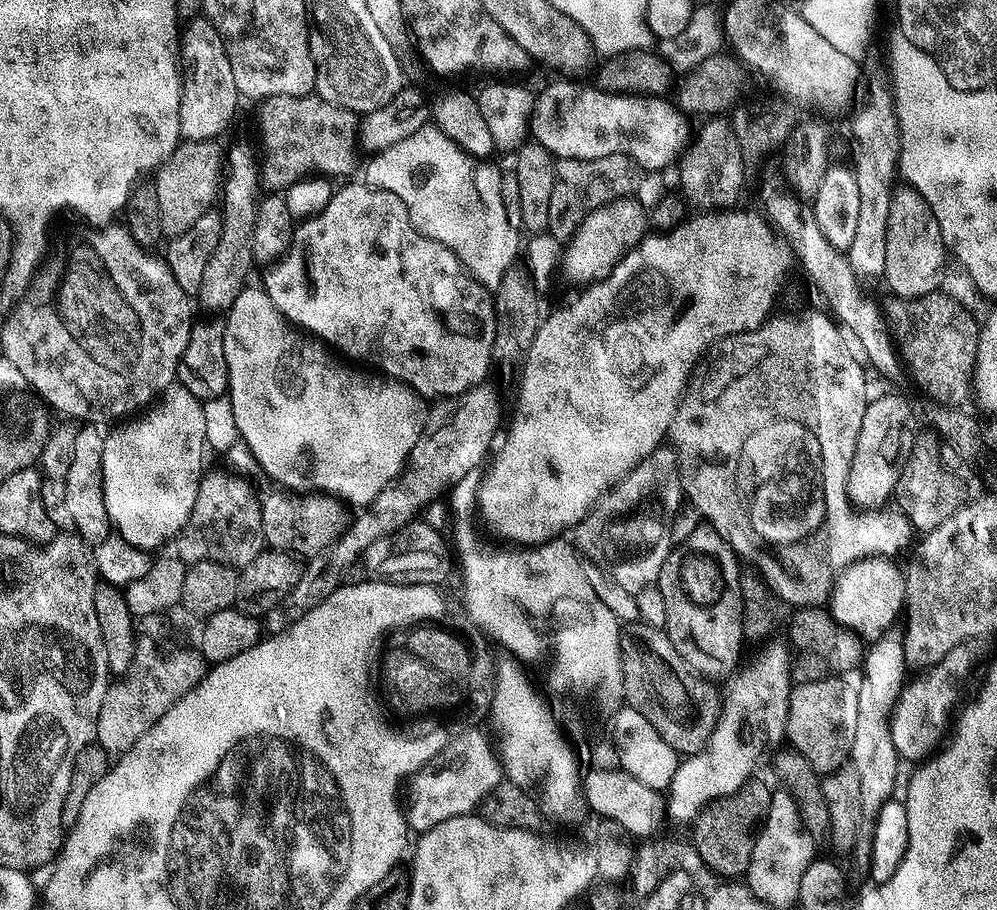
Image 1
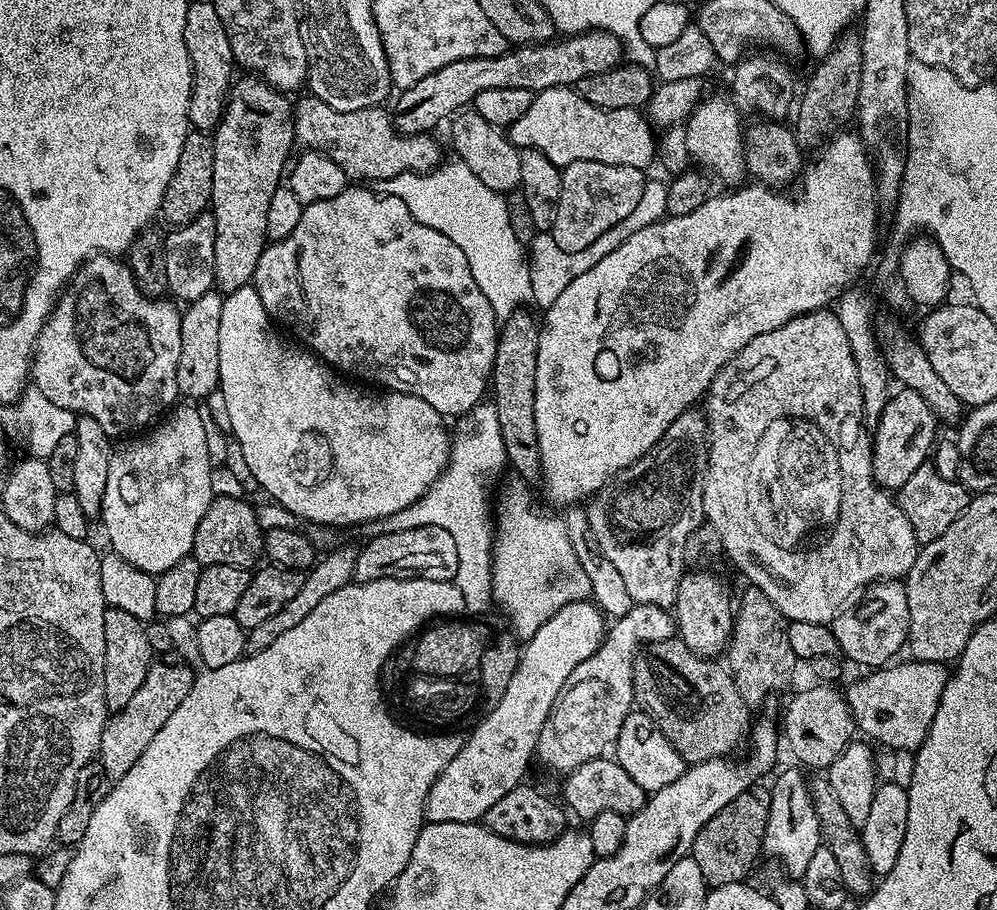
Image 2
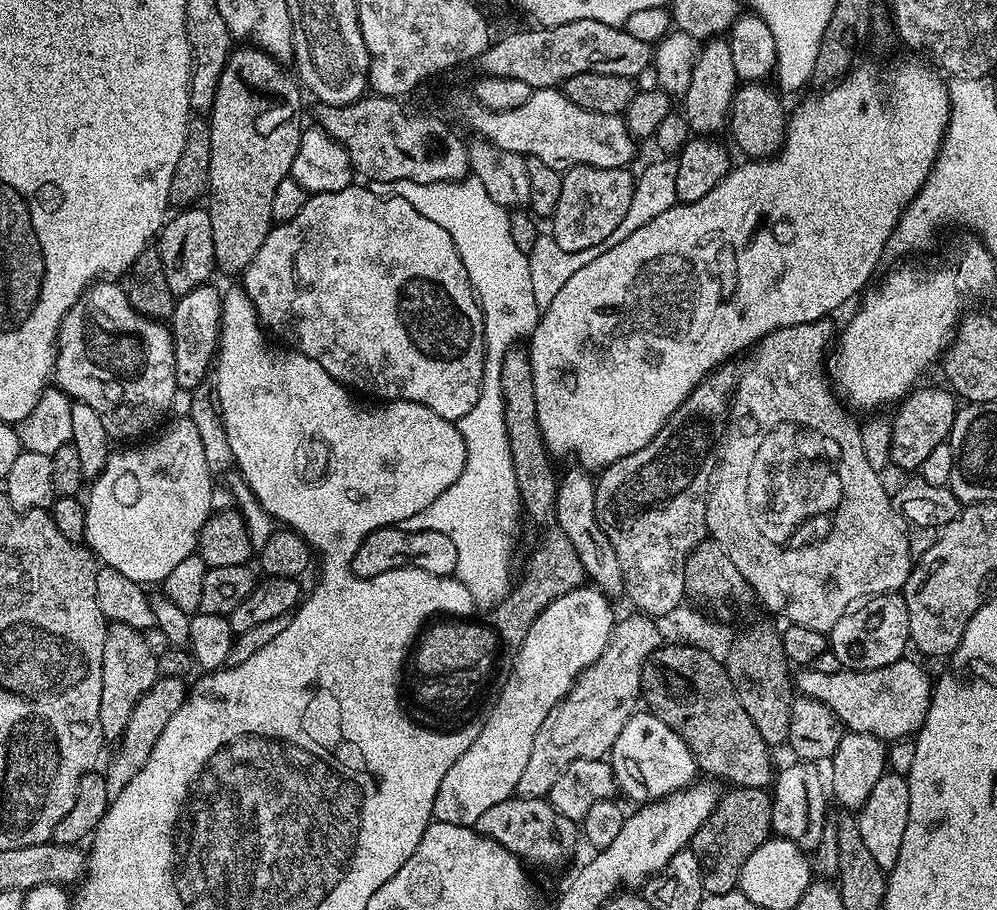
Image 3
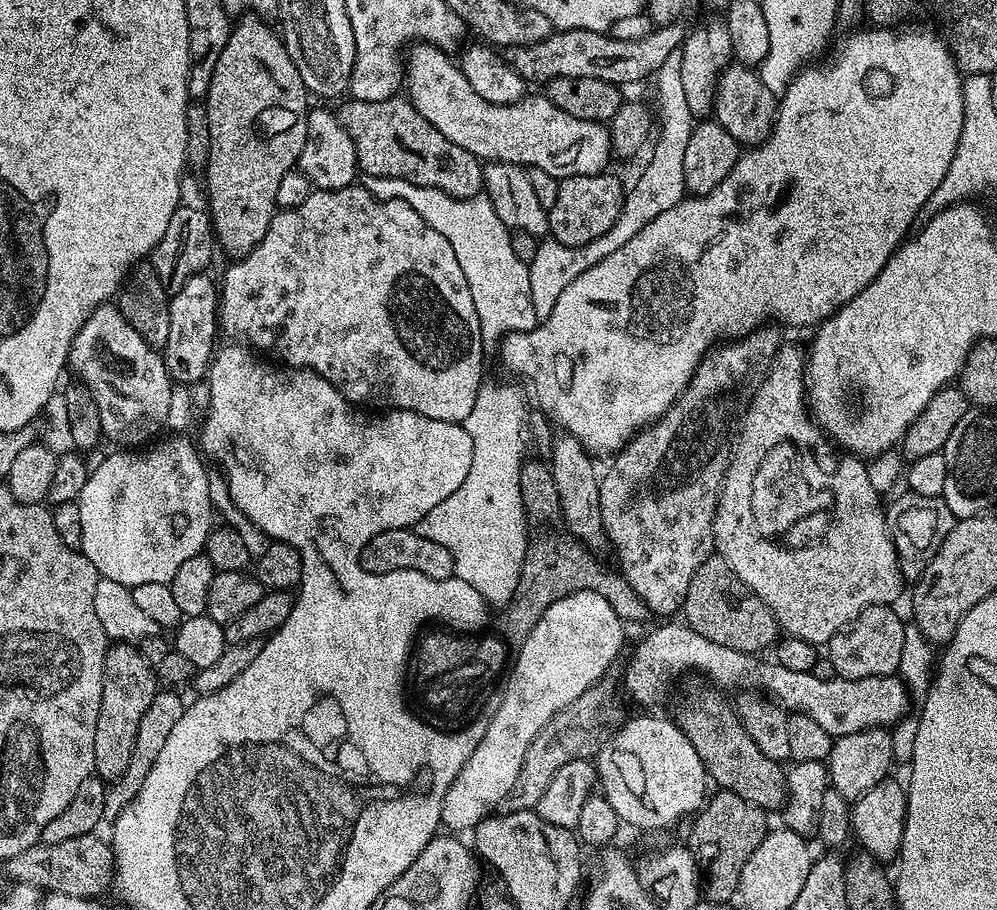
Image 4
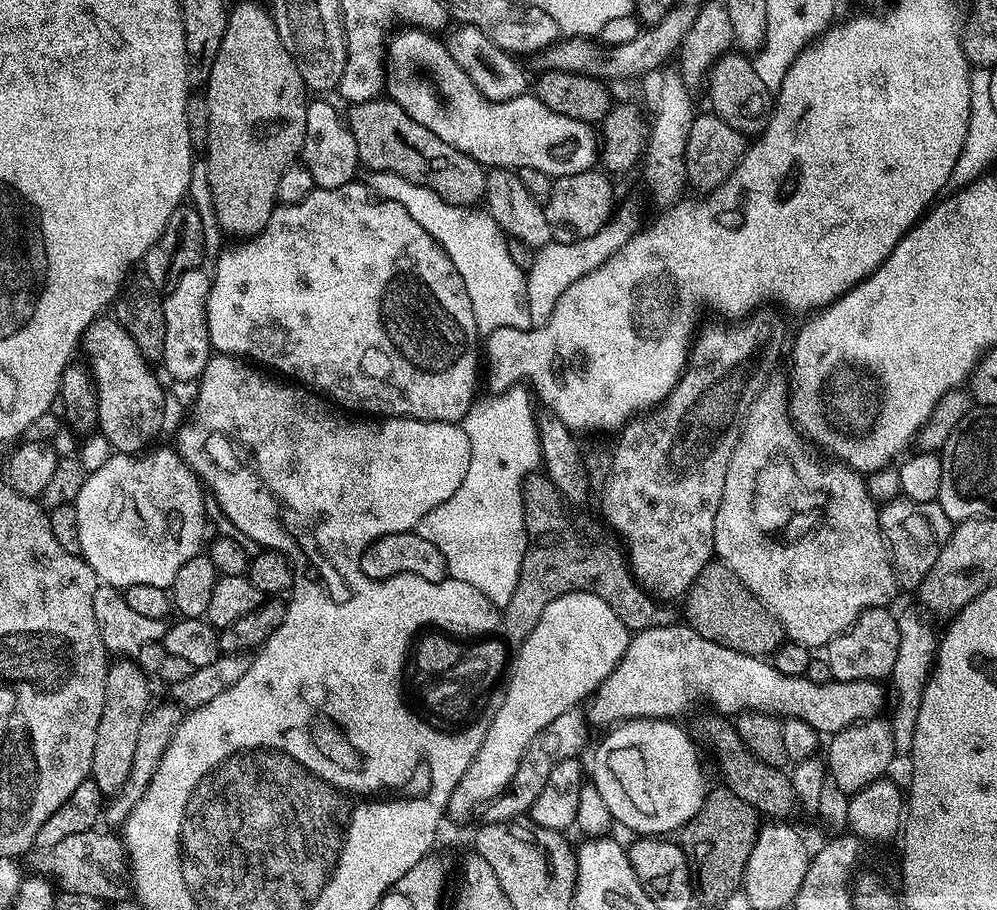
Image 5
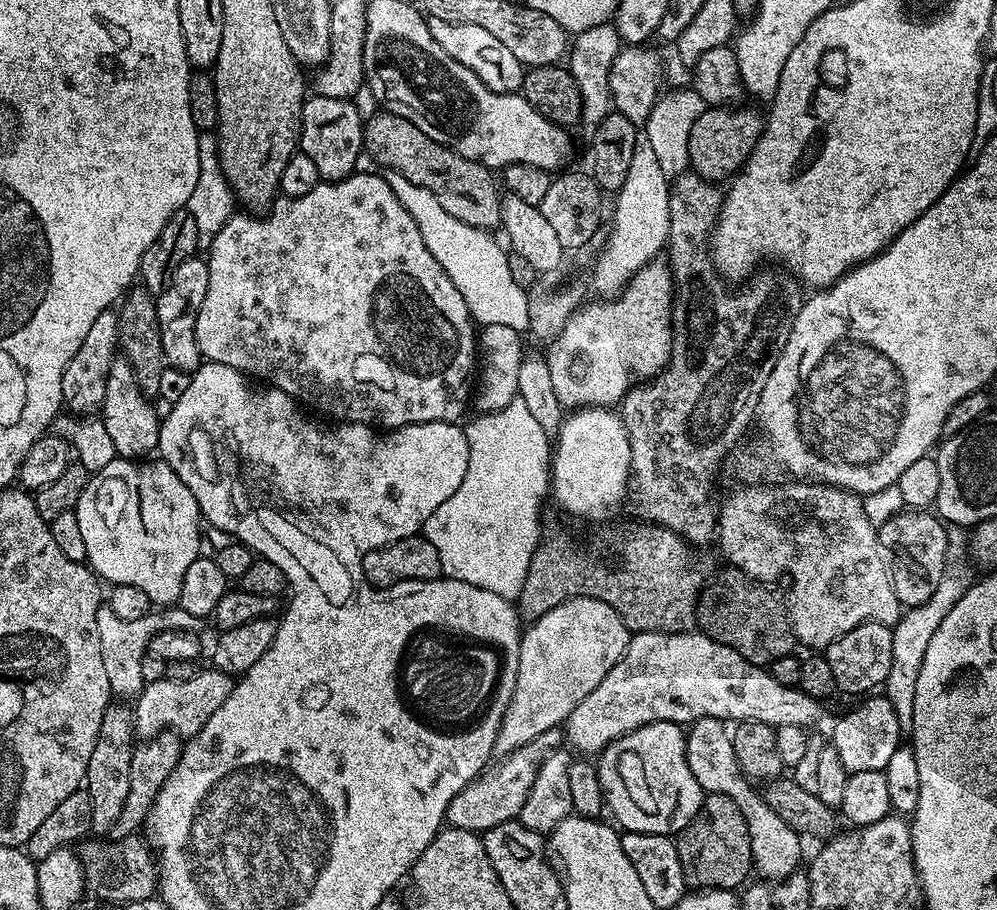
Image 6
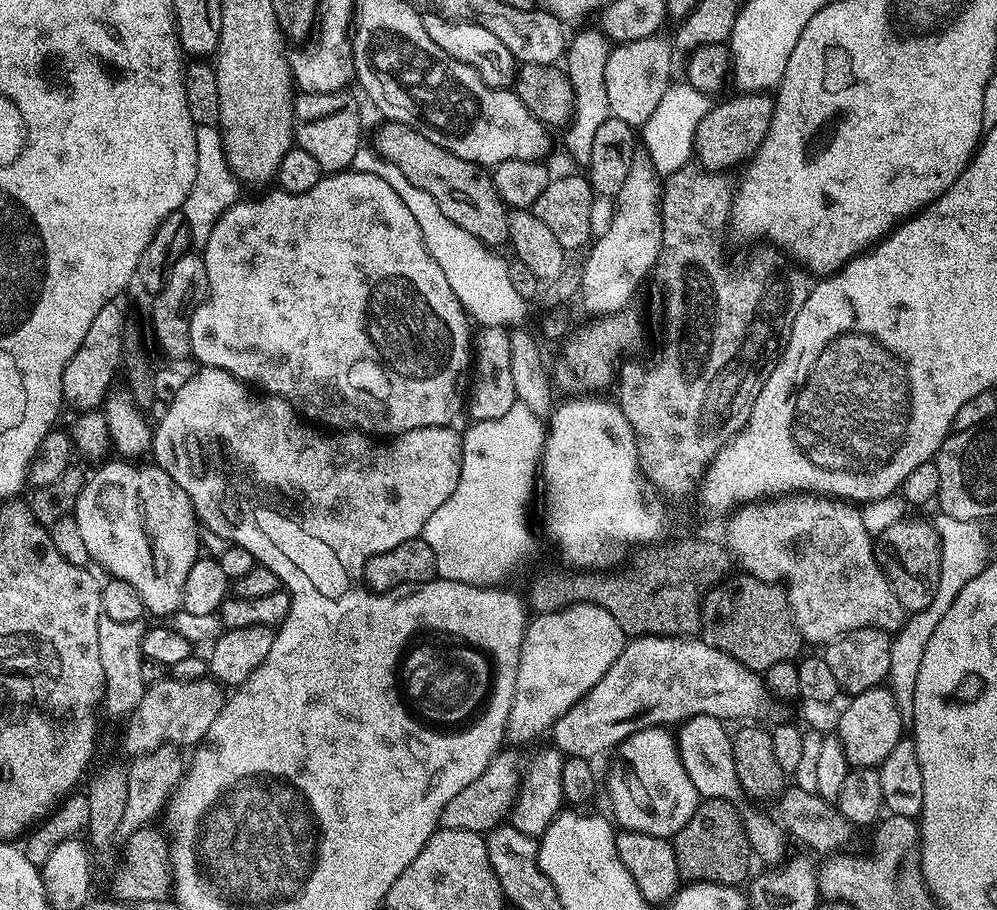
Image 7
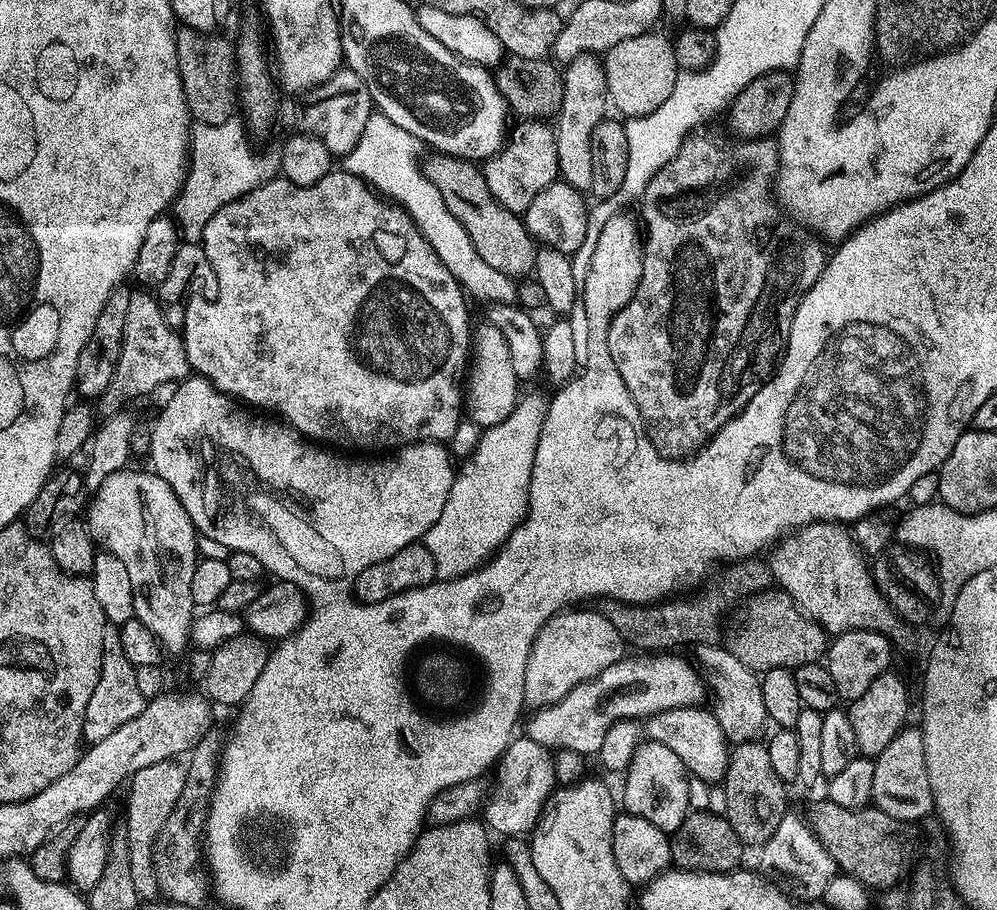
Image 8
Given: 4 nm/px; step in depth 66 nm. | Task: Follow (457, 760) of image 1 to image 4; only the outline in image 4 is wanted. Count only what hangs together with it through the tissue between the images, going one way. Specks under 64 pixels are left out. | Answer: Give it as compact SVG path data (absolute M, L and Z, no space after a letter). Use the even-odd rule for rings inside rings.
M593 592L570 594L554 602L554 606L538 618L538 626L530 630L530 638L515 649L504 697L496 713L491 713L482 742L478 742L474 754L466 758L466 766L458 770L458 778L454 778L446 790L440 815L445 829L456 834L471 833L478 822L503 805L522 770L530 742L555 721L552 719L556 712L571 709L587 688L604 678L624 644L624 628L625 621L614 614L610 602L606 602L602 594Z

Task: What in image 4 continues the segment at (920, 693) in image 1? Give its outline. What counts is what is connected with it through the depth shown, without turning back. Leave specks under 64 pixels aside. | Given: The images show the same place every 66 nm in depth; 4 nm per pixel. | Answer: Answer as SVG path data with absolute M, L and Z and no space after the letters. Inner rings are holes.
M687 623L664 624L656 628L632 652L632 661L624 672L624 688L636 704L660 704L668 696L672 683L683 672L701 672L713 680L715 687L744 688L753 684L753 689L767 694L789 713L814 718L826 734L833 738L854 734L867 728L888 728L905 719L910 701L908 685L899 675L858 678L857 680L823 680L813 672L786 670L782 665L763 664L755 655L730 650L702 638Z

